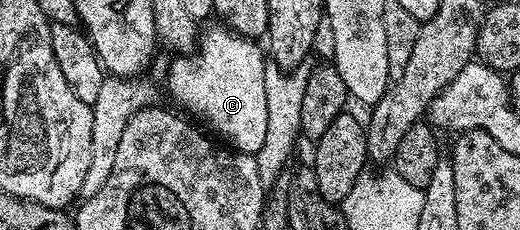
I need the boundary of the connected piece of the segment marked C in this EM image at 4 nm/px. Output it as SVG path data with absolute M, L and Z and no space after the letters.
M223 25L215 26L199 36L200 52L193 59L173 61L168 87L185 107L183 110L201 115L229 148L255 155L266 141L266 55L259 42L237 35Z

